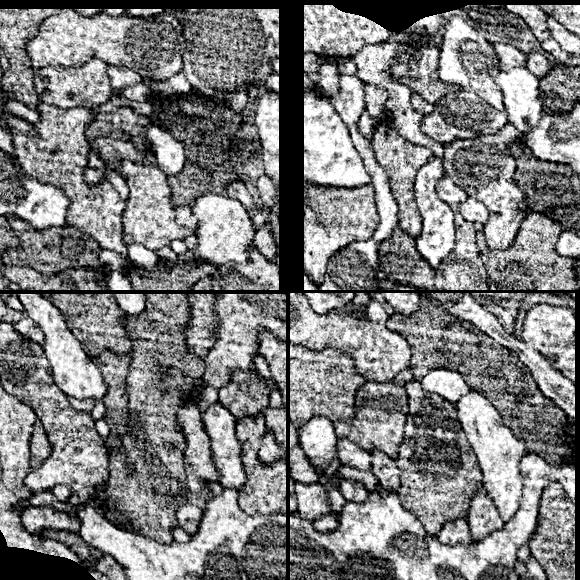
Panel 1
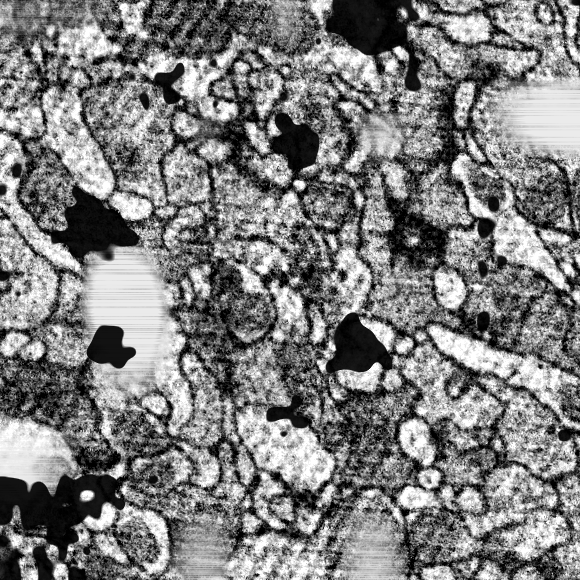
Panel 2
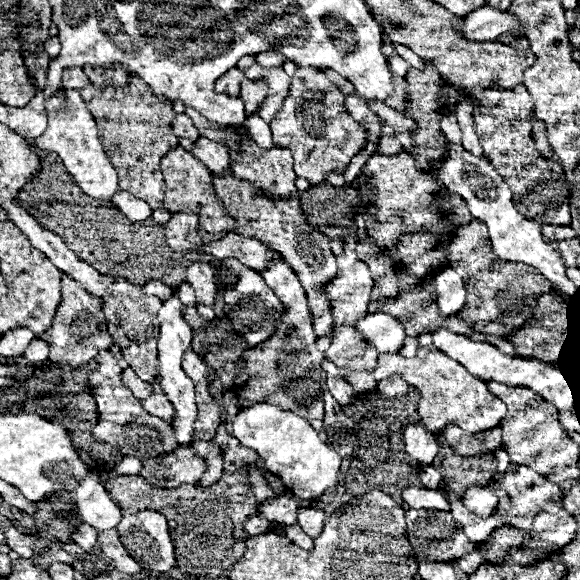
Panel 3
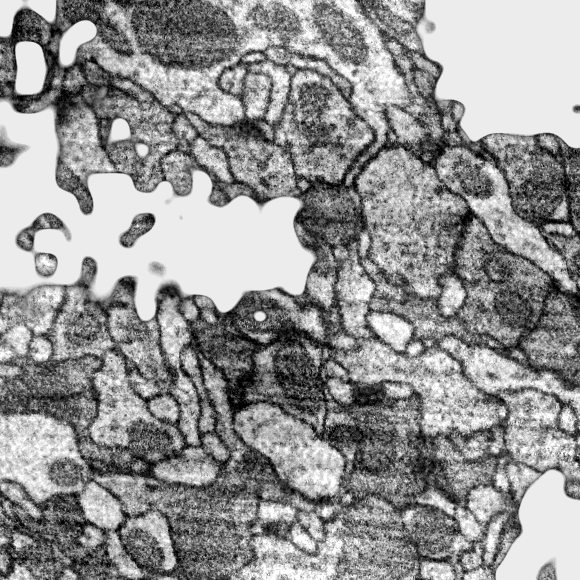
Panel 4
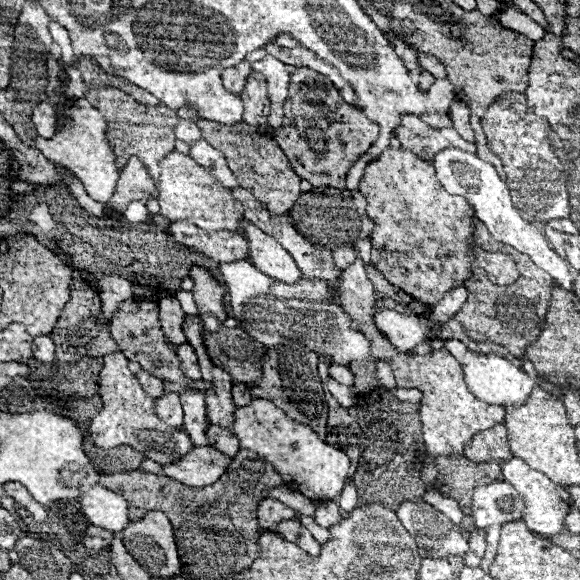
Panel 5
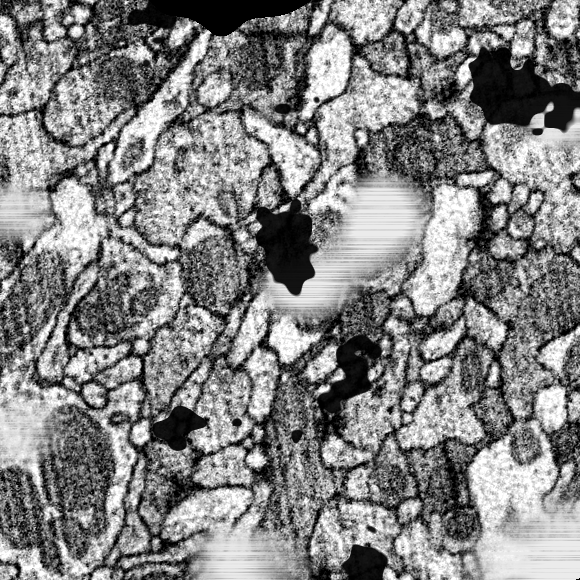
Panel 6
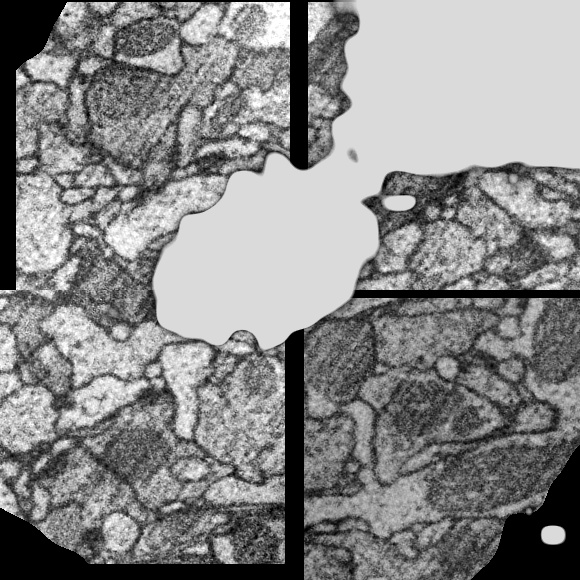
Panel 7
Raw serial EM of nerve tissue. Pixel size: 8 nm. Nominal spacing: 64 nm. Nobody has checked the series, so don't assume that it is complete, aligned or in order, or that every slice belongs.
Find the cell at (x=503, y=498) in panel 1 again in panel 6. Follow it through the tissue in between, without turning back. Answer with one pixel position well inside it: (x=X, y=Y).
(x=215, y=511)

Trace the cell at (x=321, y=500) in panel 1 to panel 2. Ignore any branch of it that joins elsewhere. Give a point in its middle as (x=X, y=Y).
(x=269, y=86)

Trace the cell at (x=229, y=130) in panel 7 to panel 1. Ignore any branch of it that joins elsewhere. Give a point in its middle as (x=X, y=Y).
(x=479, y=165)

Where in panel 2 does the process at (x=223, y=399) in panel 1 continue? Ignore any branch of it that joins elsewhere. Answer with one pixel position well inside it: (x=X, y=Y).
(x=328, y=206)

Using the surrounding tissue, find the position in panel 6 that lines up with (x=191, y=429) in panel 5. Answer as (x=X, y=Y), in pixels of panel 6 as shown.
(x=450, y=350)

